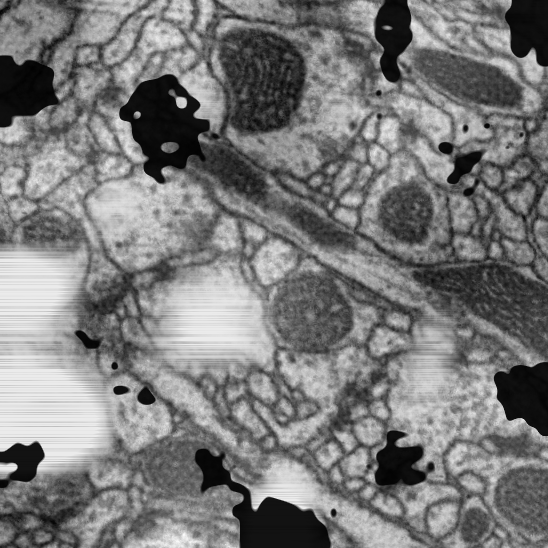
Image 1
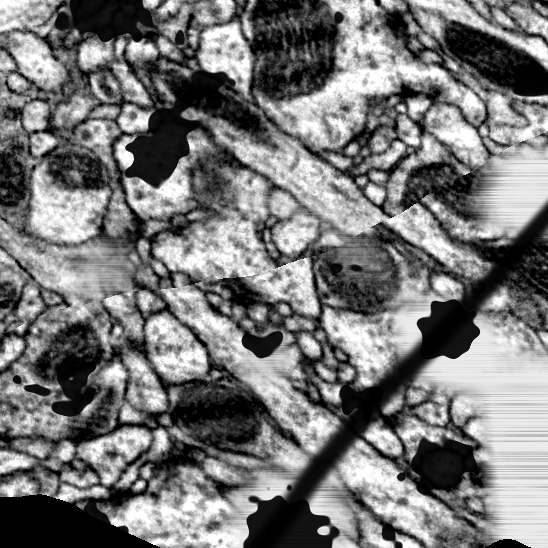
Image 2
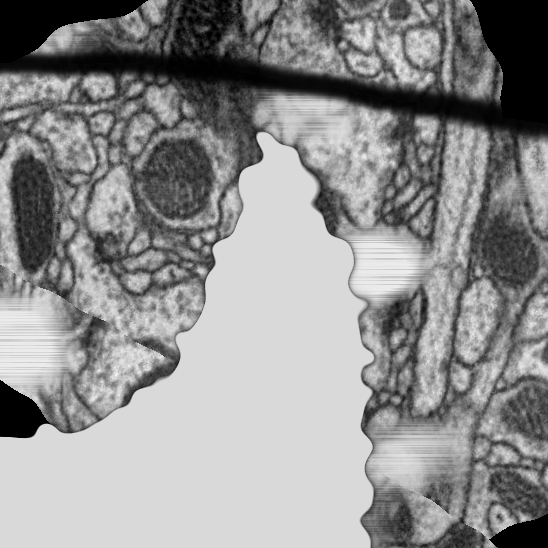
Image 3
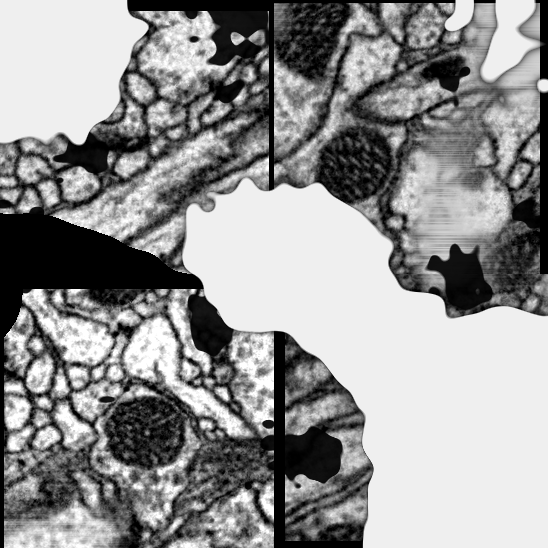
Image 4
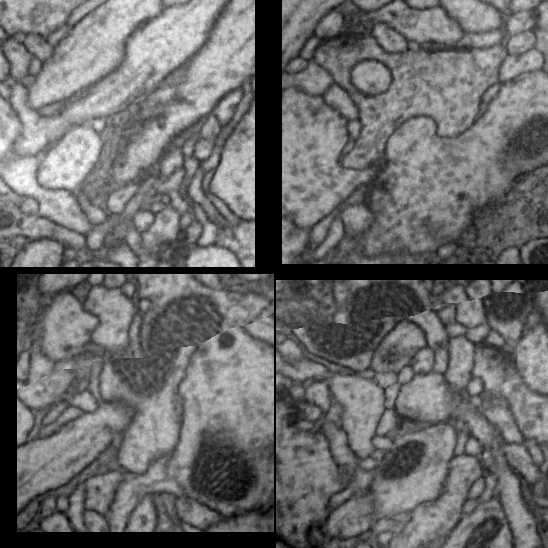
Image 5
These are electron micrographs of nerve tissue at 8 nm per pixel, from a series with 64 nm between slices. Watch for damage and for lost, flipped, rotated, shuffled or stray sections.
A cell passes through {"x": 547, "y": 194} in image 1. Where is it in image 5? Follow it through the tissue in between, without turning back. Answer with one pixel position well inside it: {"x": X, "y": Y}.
{"x": 472, "y": 313}

